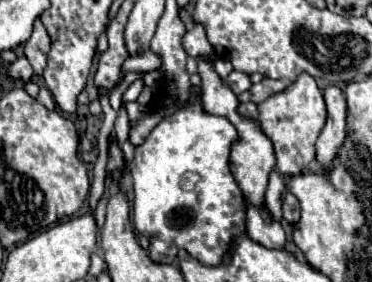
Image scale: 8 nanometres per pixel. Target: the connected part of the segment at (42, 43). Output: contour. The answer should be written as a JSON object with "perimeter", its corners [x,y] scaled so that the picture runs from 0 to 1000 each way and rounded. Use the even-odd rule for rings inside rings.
{"perimeter":[[[99,64],[89,78],[89,121],[83,121],[83,135],[62,156],[62,191],[78,213],[78,227],[89,234],[89,262],[94,270],[116,262],[121,227],[126,227],[132,170],[137,170],[137,135],[132,135],[121,92],[110,85],[110,71]]]}

